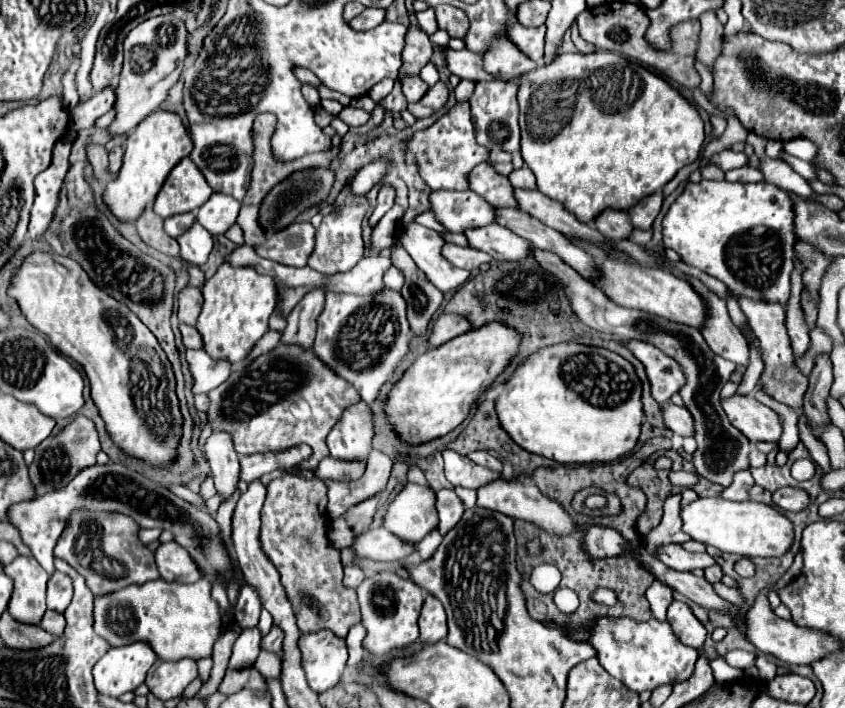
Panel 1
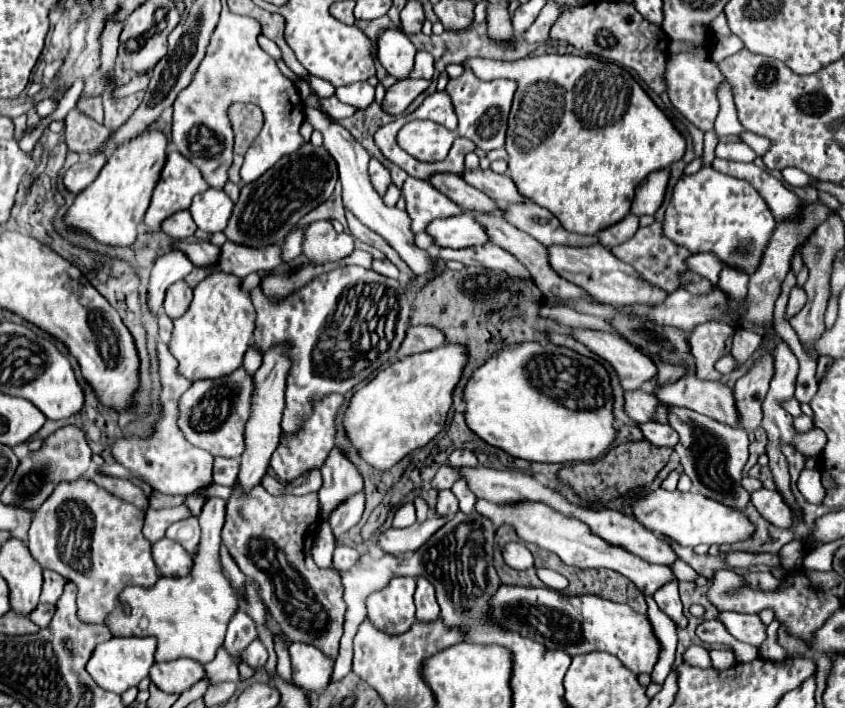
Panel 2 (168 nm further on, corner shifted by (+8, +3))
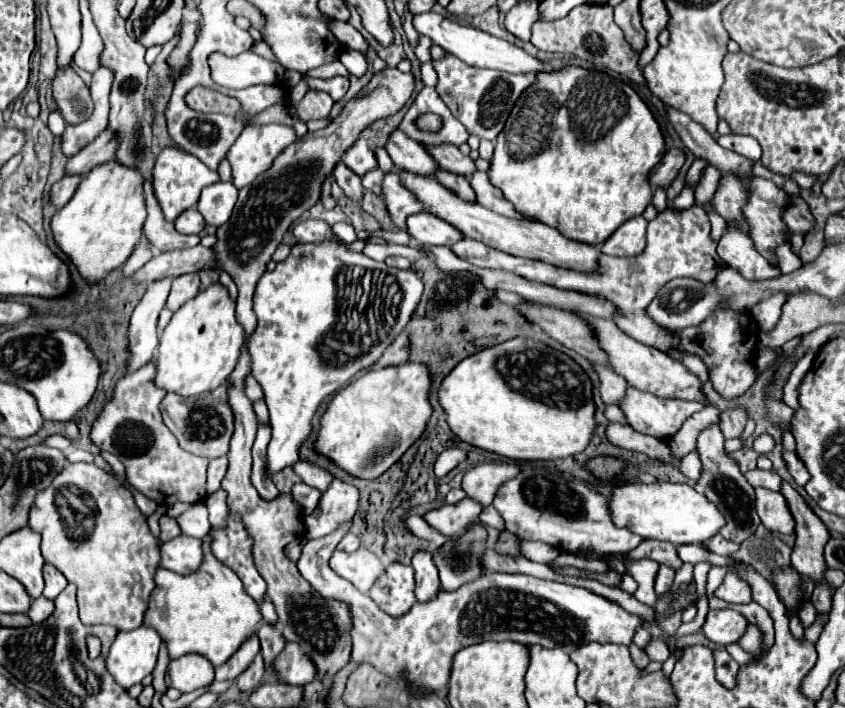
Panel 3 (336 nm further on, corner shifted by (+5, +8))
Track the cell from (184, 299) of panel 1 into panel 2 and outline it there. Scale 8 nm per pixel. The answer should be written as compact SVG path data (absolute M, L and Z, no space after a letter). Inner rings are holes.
M178 282L172 284L166 292L166 300L164 300L164 312L174 320L178 316L182 316L188 306L192 302L192 288L186 282Z

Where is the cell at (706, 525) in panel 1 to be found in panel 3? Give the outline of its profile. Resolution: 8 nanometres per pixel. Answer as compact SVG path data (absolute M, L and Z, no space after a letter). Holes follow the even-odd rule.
M655 481L655 483L627 483L613 491L609 503L613 521L619 527L629 527L643 539L661 539L673 545L687 545L687 543L703 543L719 533L725 525L725 519L717 505L709 503L705 495L697 493L687 483L669 483L669 481Z

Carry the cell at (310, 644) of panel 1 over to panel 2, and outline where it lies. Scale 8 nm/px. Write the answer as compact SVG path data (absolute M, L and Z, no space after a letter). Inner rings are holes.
M290 644L290 658L292 658L292 680L306 692L320 692L328 686L332 676L334 662L328 656L322 656L318 648L310 648L310 644Z

